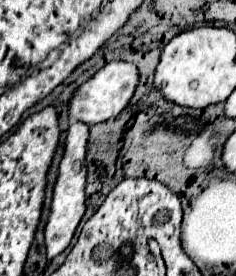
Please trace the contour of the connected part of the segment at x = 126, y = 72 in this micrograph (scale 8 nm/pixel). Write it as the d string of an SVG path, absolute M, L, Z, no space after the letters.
M109 62L89 82L85 82L81 88L75 90L75 94L71 98L71 108L69 108L71 120L85 122L85 124L99 124L109 118L119 116L127 108L137 84L139 84L139 68L135 64Z

